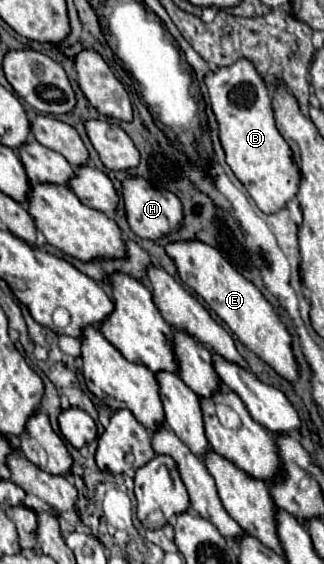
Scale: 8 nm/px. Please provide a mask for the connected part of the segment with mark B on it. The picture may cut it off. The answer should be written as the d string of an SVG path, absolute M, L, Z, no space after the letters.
M238 59L228 67L210 71L204 81L208 87L212 113L218 121L218 133L226 153L226 163L242 181L262 213L272 215L280 211L298 193L300 169L292 159L292 149L276 129L270 93L262 77L250 61Z

